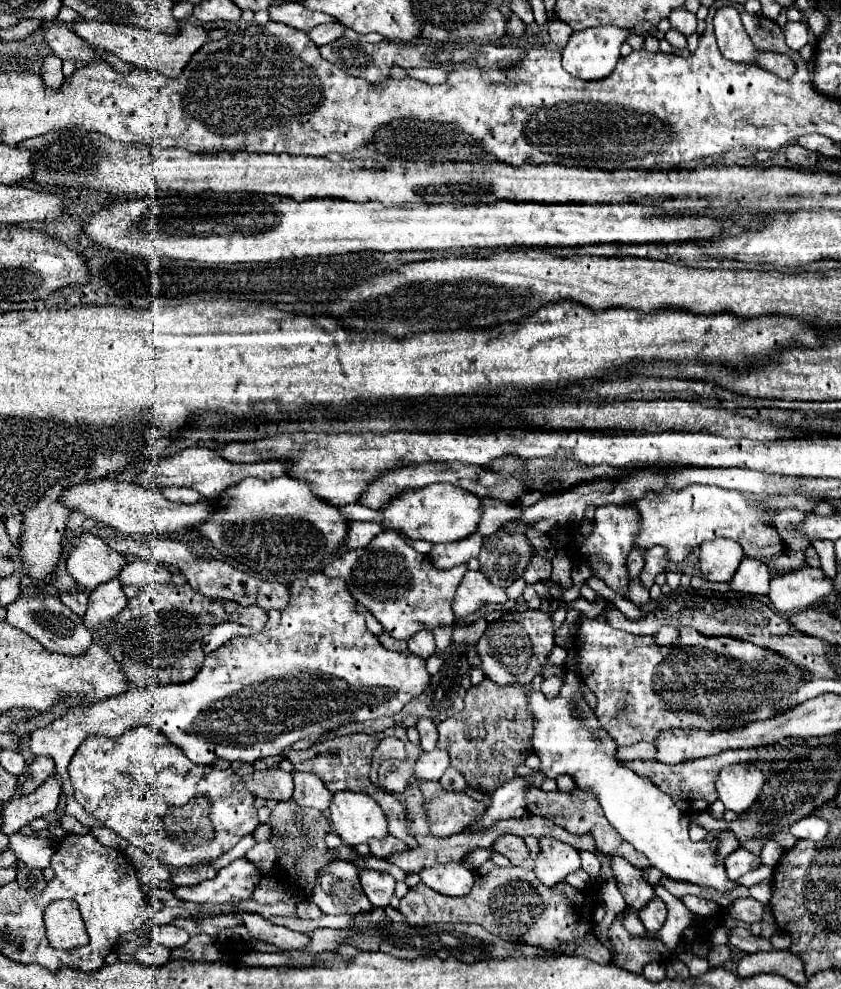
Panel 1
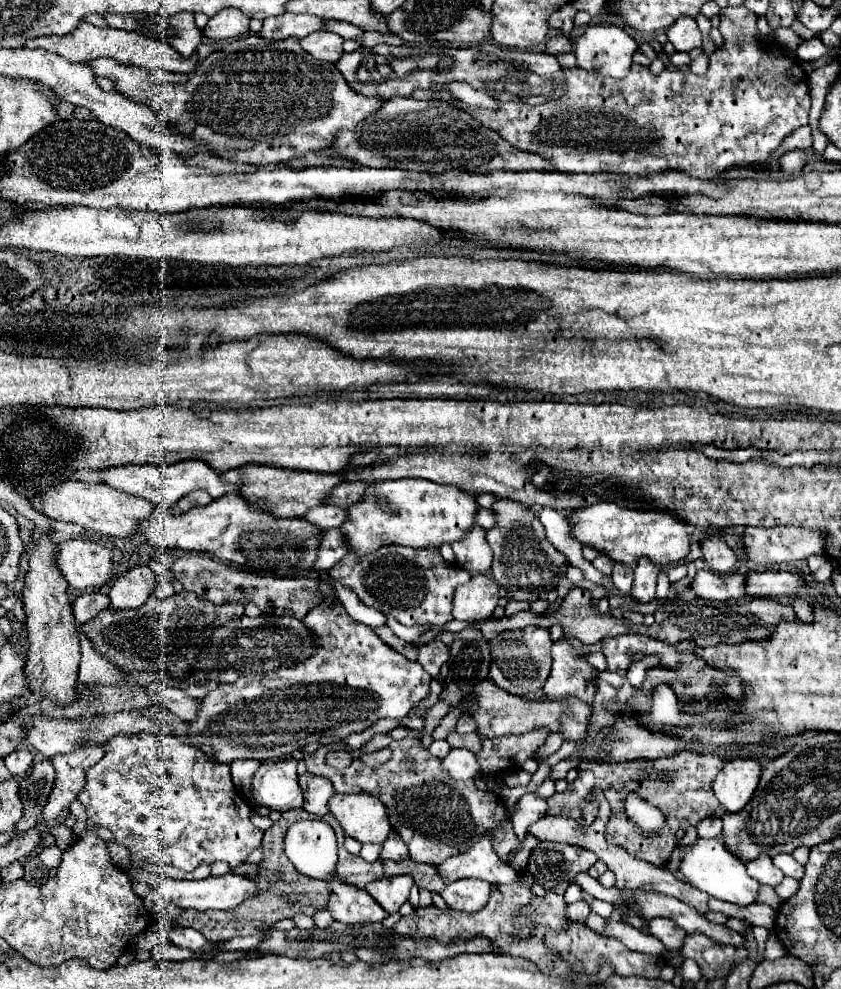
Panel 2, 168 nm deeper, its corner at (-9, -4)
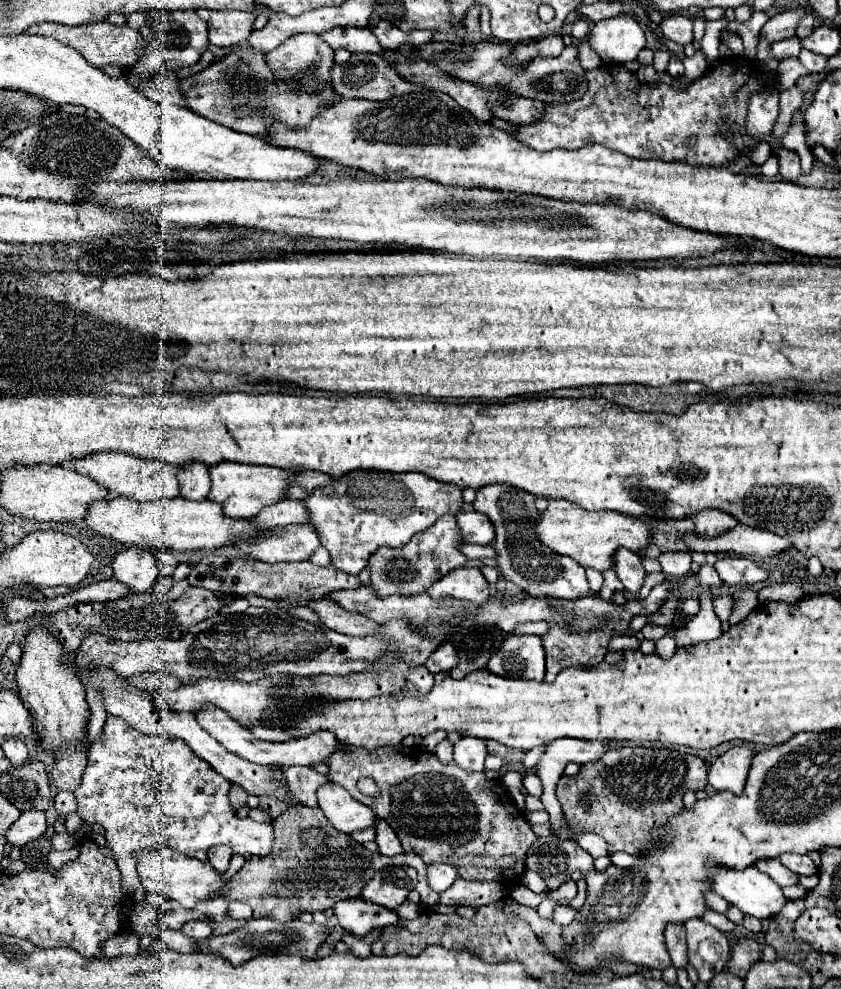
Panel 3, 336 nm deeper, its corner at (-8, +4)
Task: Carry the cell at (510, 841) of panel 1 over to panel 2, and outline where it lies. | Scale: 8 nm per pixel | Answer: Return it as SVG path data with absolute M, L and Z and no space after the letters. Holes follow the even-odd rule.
M376 735L372 737L364 747L350 751L354 755L354 761L350 767L334 769L326 763L326 753L330 751L330 745L318 747L314 753L306 753L304 761L310 773L328 777L336 789L336 793L370 793L378 797L390 811L390 825L392 829L402 837L410 851L410 859L418 863L428 865L440 865L448 857L454 857L458 853L464 853L470 849L470 845L486 833L486 829L494 829L492 833L492 849L502 859L502 863L508 863L508 855L518 849L520 841L512 831L510 813L506 813L504 801L500 795L492 791L480 791L474 785L474 779L458 781L458 791L450 789L450 777L444 769L436 767L436 761L430 759L430 753L420 745L418 739L404 739L394 741L390 735ZM388 747L392 751L392 759L378 769L366 767L358 757L362 753L372 753ZM392 773L398 773L400 787L408 791L392 791Z

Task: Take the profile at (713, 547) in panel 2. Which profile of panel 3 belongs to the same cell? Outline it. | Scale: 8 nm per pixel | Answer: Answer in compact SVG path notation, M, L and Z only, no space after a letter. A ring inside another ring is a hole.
M713 509L697 513L697 517L693 521L695 521L695 533L703 539L721 537L737 525L737 521L733 521L733 517L729 513L721 513L721 511L713 511Z

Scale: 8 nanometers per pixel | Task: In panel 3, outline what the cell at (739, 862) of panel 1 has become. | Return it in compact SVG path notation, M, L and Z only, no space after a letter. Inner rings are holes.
M759 859L755 865L757 865L757 869L761 869L763 873L767 873L781 887L797 883L797 875L793 871L785 869L777 859Z

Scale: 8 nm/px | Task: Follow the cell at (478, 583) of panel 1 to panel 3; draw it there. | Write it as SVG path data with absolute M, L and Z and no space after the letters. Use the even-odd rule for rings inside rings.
M463 567L447 573L429 589L431 597L457 597L465 601L473 601L477 605L489 599L489 583L477 567Z

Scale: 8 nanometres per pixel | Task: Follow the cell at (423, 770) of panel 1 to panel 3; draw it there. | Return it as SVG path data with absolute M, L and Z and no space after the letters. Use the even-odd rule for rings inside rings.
M461 737L453 745L453 761L465 769L465 771L483 771L487 747L483 739L473 739L473 737Z

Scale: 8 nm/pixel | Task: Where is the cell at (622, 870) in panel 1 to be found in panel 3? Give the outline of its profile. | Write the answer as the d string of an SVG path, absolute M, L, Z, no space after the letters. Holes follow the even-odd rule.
M705 911L705 915L703 915L701 919L703 919L705 923L709 923L709 925L721 929L723 933L731 933L731 931L735 929L735 923L733 923L733 921L729 921L725 915L715 913L715 911Z

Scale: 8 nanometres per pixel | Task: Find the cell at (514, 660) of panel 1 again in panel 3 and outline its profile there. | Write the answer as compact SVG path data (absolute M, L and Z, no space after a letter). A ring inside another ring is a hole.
M507 633L501 647L489 659L487 669L505 679L543 681L545 649L541 637Z

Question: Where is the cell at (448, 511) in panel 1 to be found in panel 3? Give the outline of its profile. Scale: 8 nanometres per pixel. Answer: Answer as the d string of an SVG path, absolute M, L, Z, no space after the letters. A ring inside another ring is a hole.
M351 471L337 479L333 489L325 489L325 493L313 493L313 497L305 499L307 509L311 511L311 523L317 525L317 533L321 537L321 545L331 553L333 567L359 575L359 571L367 565L371 553L377 547L401 547L409 543L409 539L435 523L435 519L443 515L457 515L457 485L435 481L423 473L387 473L387 471Z

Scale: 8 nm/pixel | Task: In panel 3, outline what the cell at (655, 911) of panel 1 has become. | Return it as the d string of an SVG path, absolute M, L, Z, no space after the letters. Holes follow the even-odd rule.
M669 923L665 927L665 943L671 955L673 967L687 967L687 945L685 945L685 927L683 923Z

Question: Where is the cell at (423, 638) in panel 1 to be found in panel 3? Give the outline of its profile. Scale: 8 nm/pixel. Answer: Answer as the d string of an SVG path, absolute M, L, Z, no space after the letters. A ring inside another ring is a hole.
M443 643L439 645L431 657L425 661L425 667L431 673L439 673L439 671L451 671L453 667L457 667L457 653L453 649L451 643Z

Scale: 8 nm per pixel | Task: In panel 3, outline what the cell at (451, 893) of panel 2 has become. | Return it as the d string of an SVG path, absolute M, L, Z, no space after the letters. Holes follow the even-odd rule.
M457 877L457 881L445 893L441 893L439 901L443 905L481 907L481 905L493 903L501 897L505 897L505 893L497 881L477 881L477 879Z

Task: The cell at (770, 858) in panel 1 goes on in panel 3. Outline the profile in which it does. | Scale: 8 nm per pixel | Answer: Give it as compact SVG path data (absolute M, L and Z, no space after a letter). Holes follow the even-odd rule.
M783 853L783 855L779 857L779 861L781 861L787 869L791 869L793 873L797 873L797 875L815 875L815 873L817 873L815 863L813 863L807 855Z

